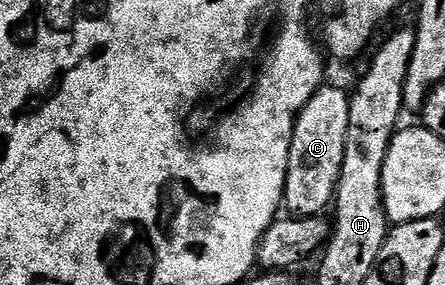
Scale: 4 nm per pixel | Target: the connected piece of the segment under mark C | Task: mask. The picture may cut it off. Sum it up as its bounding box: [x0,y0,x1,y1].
[283,88,351,216]

